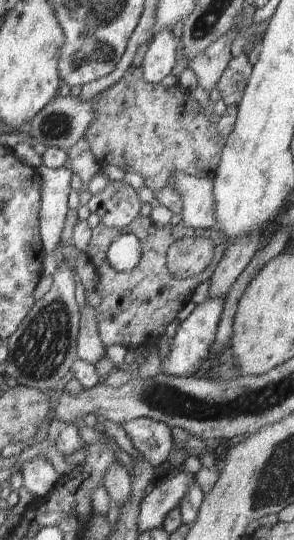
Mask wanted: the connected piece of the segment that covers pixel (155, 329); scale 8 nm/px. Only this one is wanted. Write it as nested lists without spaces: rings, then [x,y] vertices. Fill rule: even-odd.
[[[137,216],[127,227],[117,229],[108,228],[100,223],[92,229],[92,236],[89,245],[84,252],[89,257],[105,257],[107,247],[121,234],[131,233],[139,238],[142,254],[137,267],[131,271],[115,271],[109,263],[103,261],[98,268],[99,281],[95,288],[95,309],[98,332],[101,341],[108,348],[111,345],[123,345],[126,348],[136,348],[141,343],[149,342],[149,339],[156,342],[161,335],[165,334],[165,329],[177,318],[177,313],[183,309],[189,300],[194,289],[204,281],[209,281],[215,268],[223,257],[226,250],[227,239],[221,237],[222,233],[215,228],[208,230],[198,230],[186,226],[183,222],[178,225],[157,227],[150,216]],[[183,236],[208,236],[212,238],[216,245],[211,263],[201,272],[192,278],[180,280],[173,277],[167,270],[166,253],[167,249]]]

